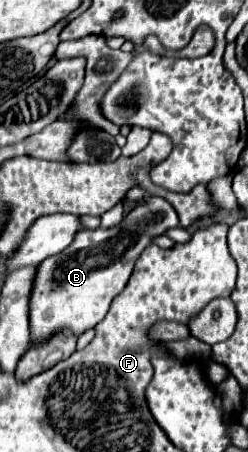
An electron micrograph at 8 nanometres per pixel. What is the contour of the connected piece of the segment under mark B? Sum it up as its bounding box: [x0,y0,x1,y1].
[29,197,179,343]

